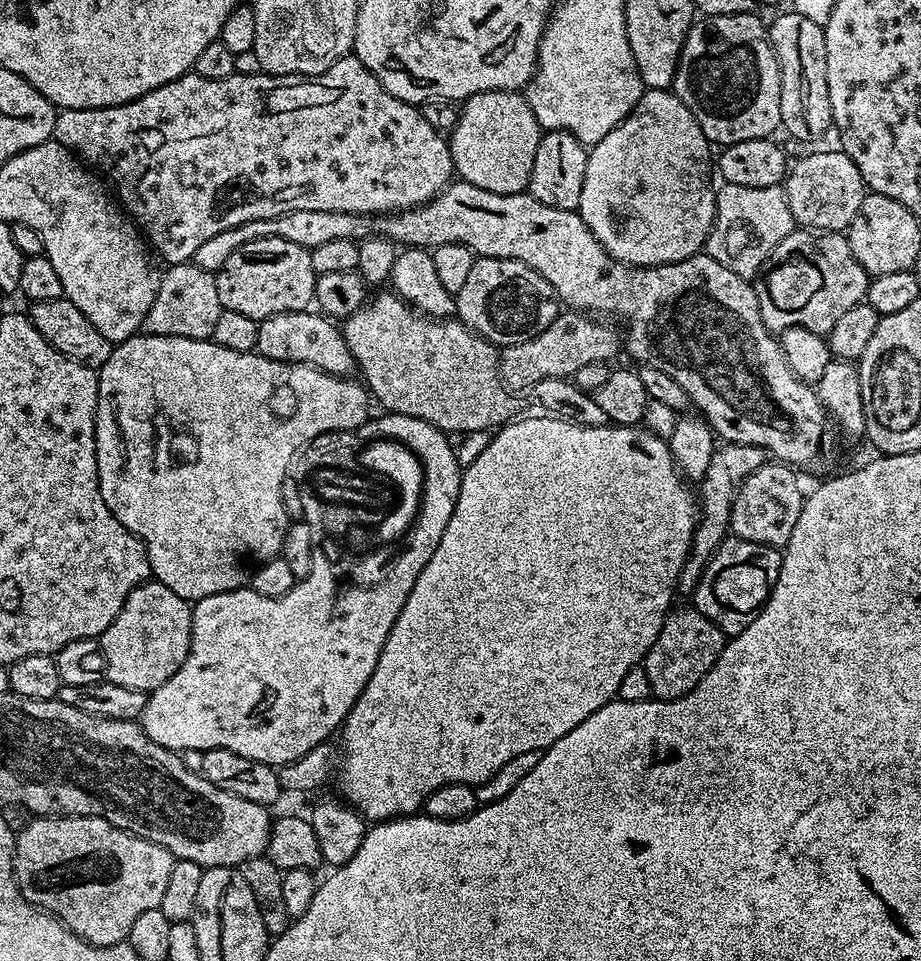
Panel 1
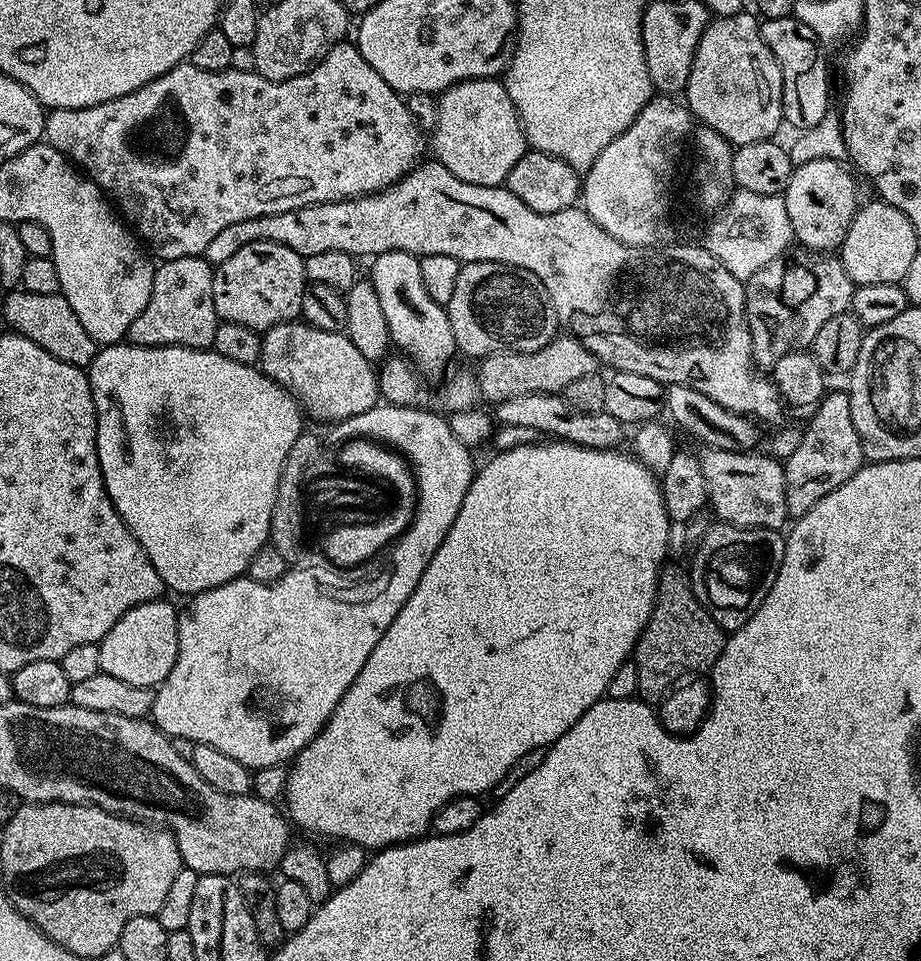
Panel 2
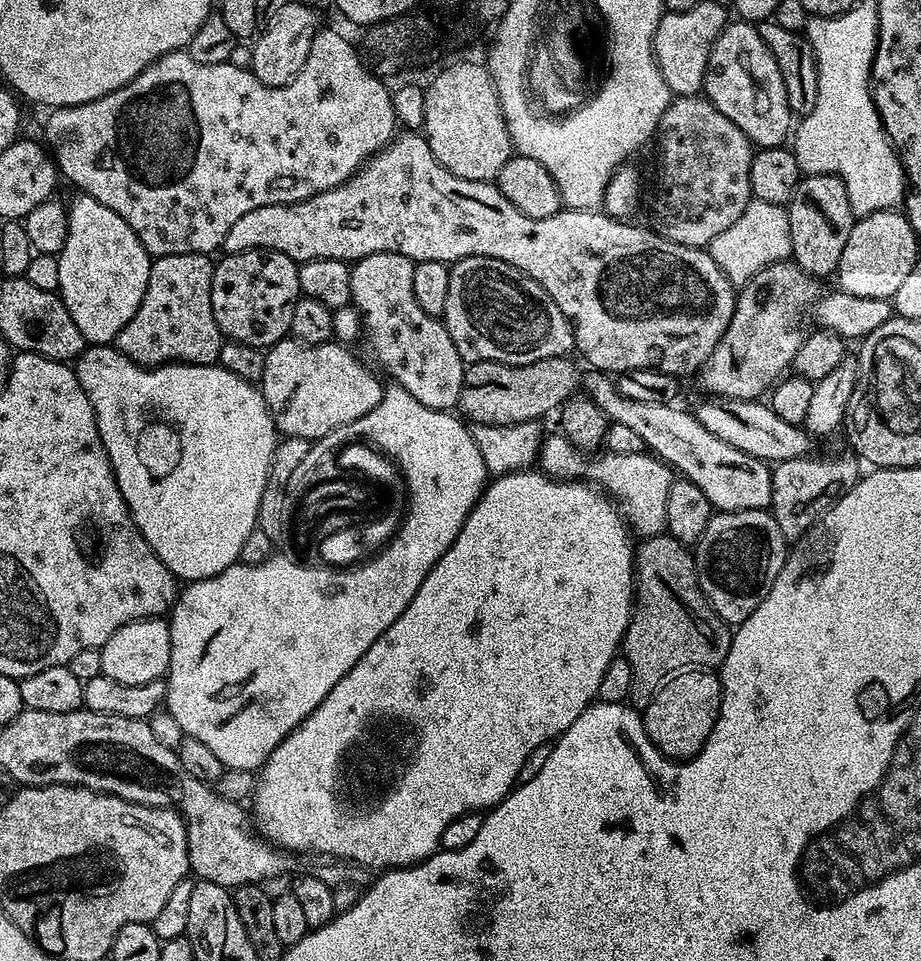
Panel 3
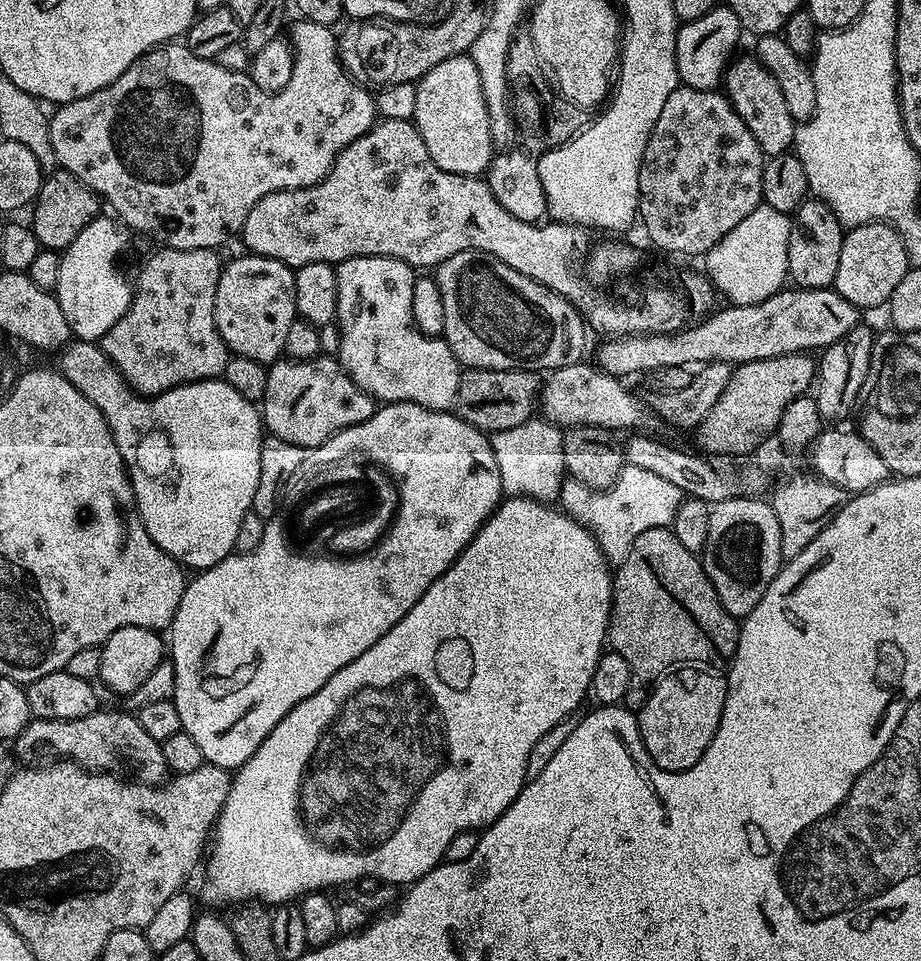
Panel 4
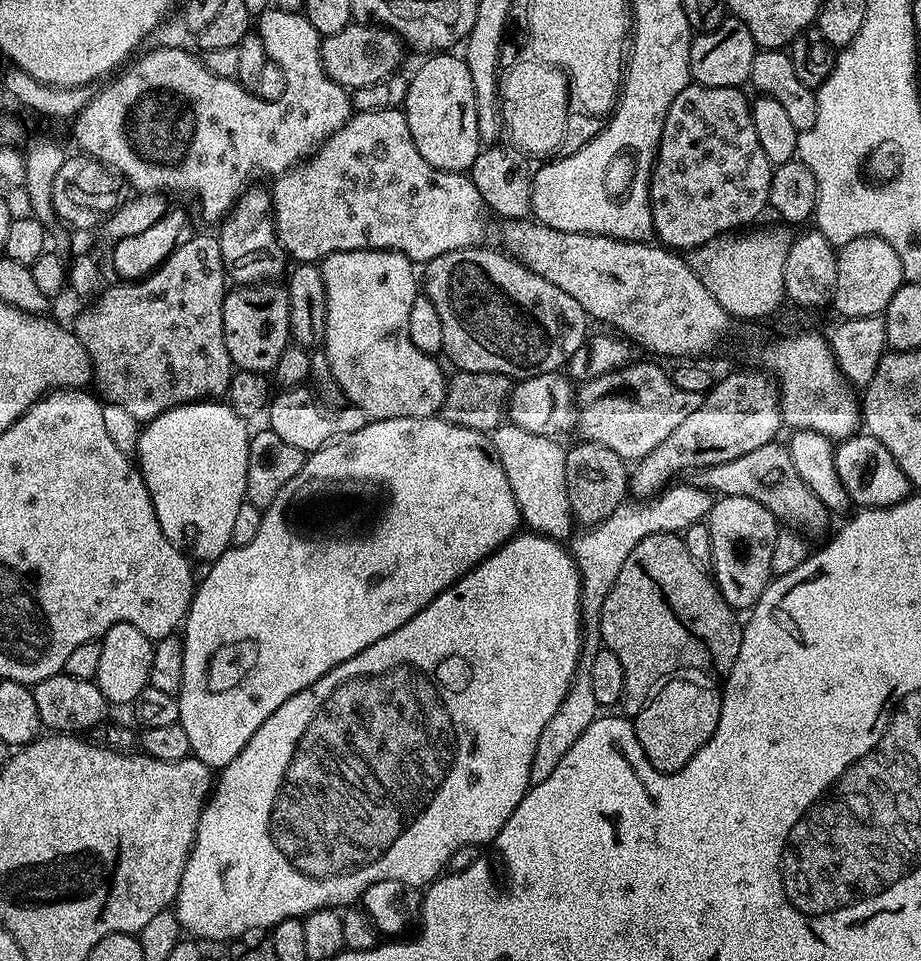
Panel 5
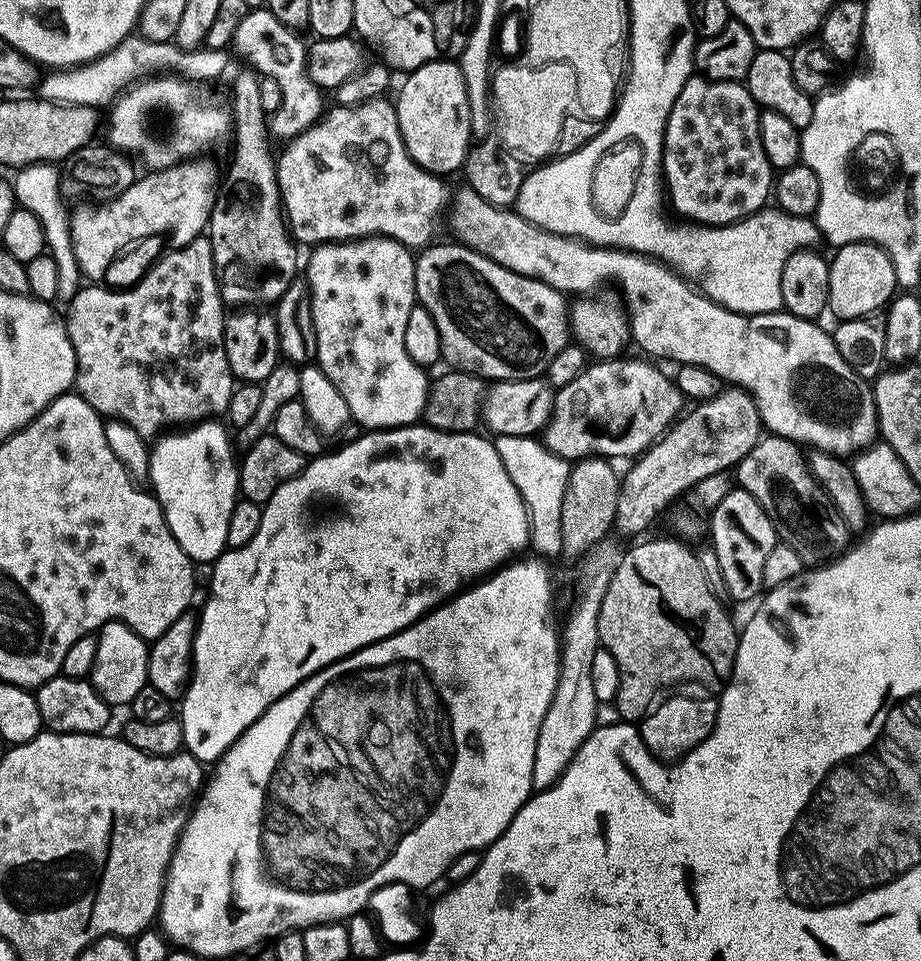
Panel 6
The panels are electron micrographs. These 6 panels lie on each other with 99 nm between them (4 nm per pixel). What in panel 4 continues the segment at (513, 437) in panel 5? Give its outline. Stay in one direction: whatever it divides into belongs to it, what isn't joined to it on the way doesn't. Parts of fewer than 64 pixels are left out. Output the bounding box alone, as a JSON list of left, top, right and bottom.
[489,417,566,503]

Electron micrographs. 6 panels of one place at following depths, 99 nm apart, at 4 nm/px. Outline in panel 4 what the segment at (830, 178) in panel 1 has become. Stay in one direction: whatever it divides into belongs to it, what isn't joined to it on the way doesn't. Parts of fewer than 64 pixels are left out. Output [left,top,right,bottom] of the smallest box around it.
[788,198,846,288]

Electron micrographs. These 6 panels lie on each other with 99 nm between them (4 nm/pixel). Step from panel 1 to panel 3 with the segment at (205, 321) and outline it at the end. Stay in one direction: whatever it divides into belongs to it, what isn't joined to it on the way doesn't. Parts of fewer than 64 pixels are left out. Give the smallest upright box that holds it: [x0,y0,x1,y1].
[116,254,225,368]

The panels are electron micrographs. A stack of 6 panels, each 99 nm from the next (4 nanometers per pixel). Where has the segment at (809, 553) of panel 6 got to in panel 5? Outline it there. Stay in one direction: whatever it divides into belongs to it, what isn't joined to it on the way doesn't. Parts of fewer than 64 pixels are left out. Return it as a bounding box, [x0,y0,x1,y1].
[690,442,830,538]

